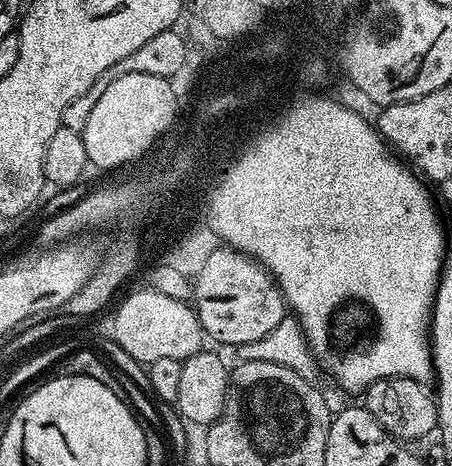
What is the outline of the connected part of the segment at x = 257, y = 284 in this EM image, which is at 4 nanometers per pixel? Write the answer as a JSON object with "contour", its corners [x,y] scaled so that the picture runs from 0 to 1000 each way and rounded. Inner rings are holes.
{"contour":[[[502,524],[482,526],[478,536],[458,552],[447,579],[429,594],[429,639],[431,631],[429,663],[454,719],[467,732],[471,725],[473,732],[489,734],[496,742],[511,742],[511,747],[580,730],[633,680],[628,633],[622,631],[602,590],[564,554],[553,554]]]}

